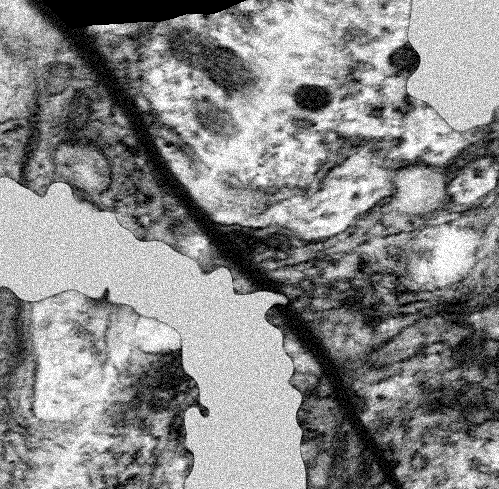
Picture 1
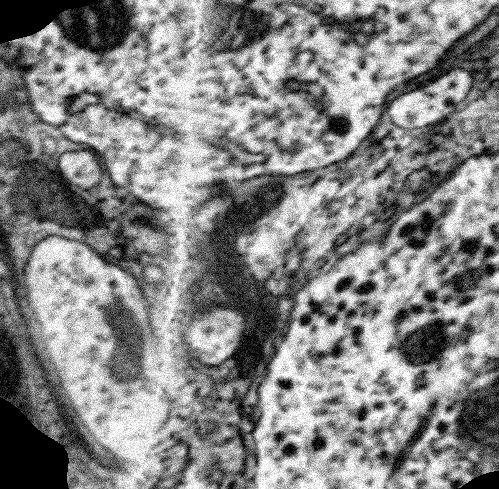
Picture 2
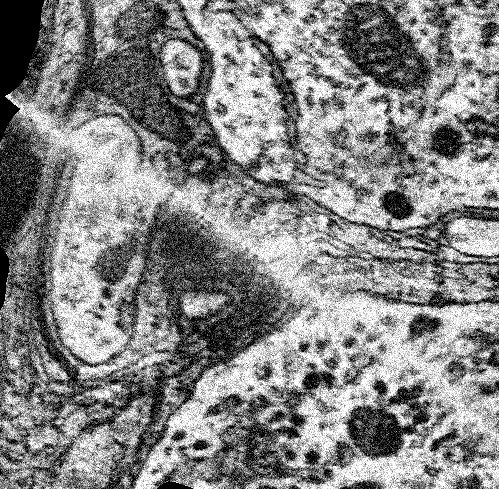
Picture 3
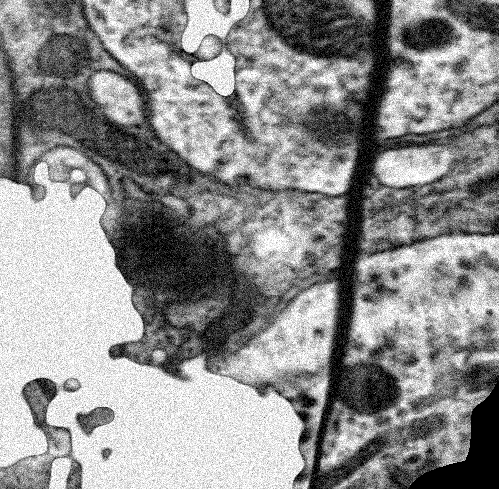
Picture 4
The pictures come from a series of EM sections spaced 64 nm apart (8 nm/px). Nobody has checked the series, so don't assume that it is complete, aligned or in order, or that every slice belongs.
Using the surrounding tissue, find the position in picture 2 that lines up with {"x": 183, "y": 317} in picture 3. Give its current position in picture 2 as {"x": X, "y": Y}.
{"x": 209, "y": 358}

